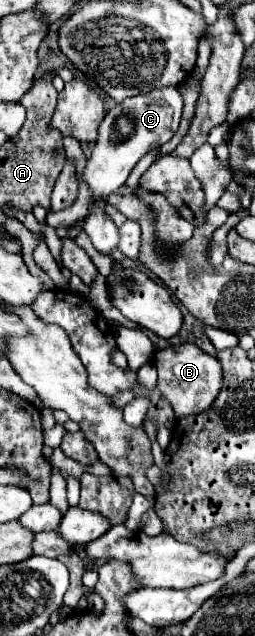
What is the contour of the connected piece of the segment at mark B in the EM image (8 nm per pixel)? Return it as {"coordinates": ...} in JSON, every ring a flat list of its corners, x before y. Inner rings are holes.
{"coordinates":[[179,343,179,345,169,345,165,349,159,349,157,351,157,373,159,373,157,389,161,391,163,399,171,403,177,419,209,409,209,405,215,401,223,385,219,361,203,353,199,347,191,343]]}

